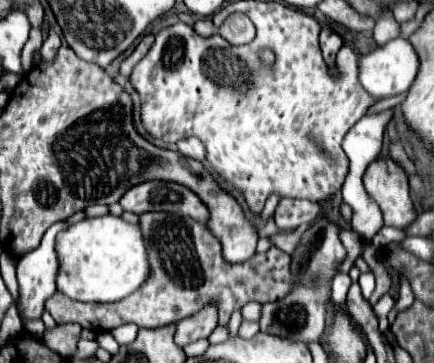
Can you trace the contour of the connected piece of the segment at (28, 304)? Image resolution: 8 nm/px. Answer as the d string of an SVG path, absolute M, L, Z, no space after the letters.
M61 221L61 223L55 223L51 225L43 239L41 239L41 245L37 249L33 249L31 253L23 255L21 261L17 263L17 283L19 283L19 299L17 299L17 311L19 311L19 317L21 319L41 319L41 313L43 313L43 305L45 301L57 291L57 285L55 285L55 273L59 269L59 263L55 261L55 235L59 231L67 229L67 225Z

